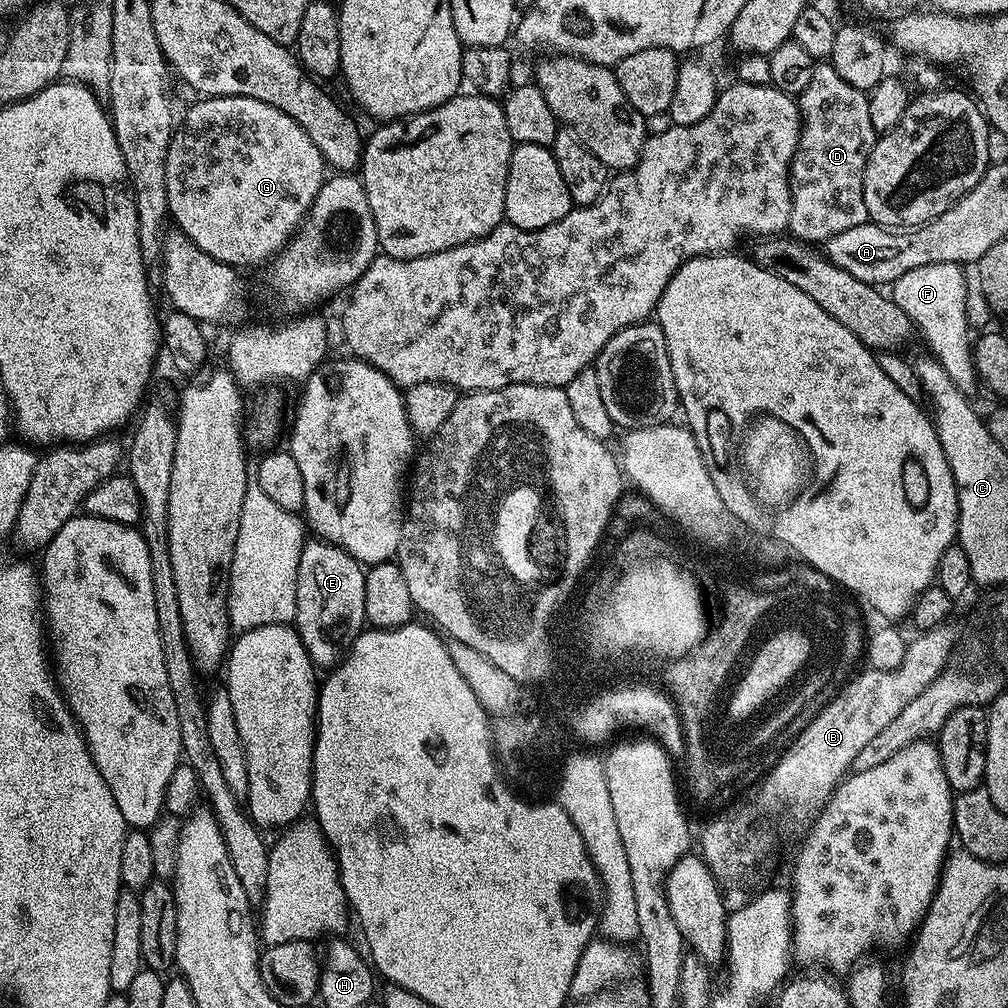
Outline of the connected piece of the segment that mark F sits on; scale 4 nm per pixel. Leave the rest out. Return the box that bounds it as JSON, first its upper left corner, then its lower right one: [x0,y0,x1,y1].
[891,261,978,397]

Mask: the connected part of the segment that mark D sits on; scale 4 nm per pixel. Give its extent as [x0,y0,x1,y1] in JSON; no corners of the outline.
[787,62,878,246]

